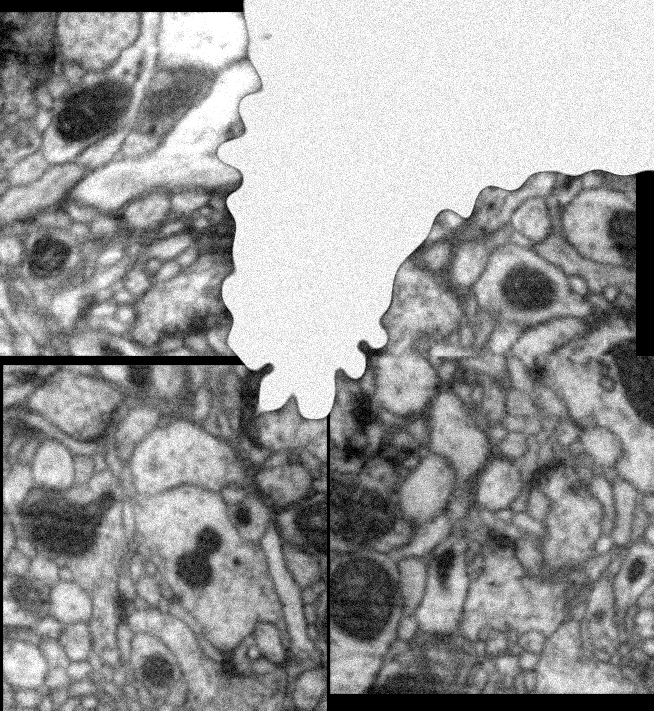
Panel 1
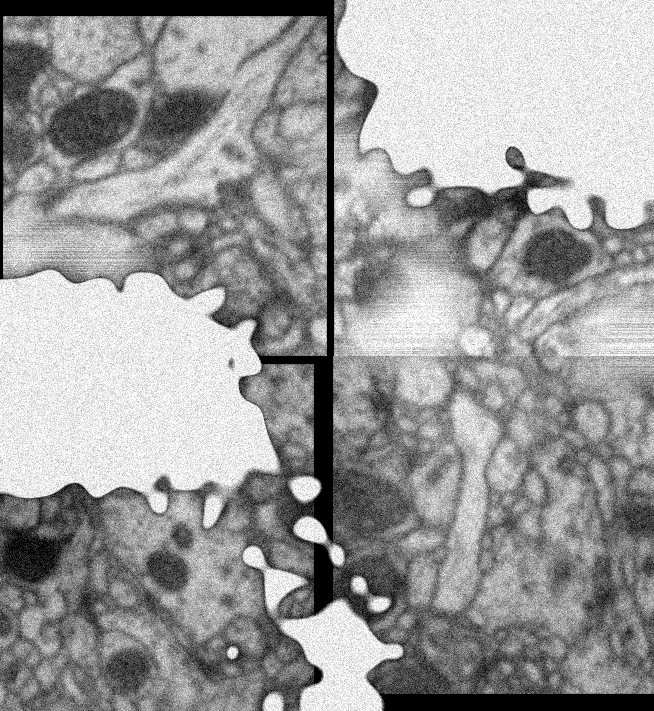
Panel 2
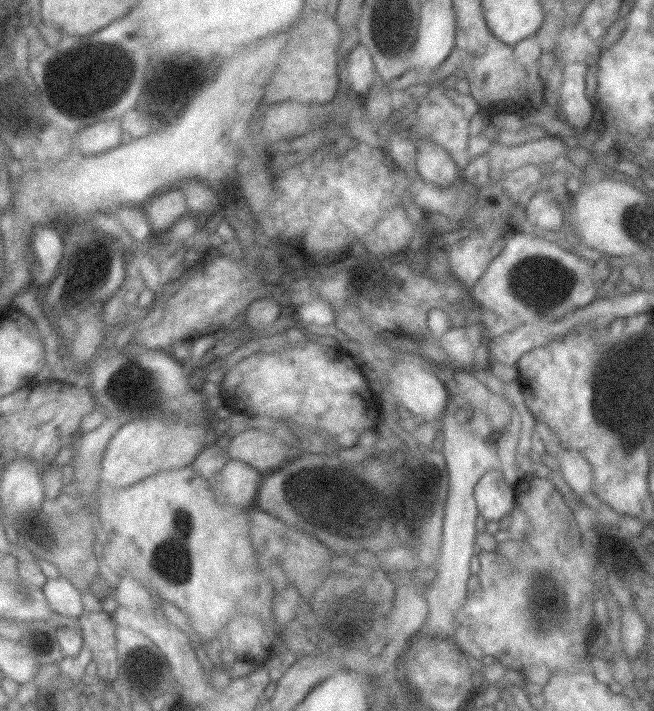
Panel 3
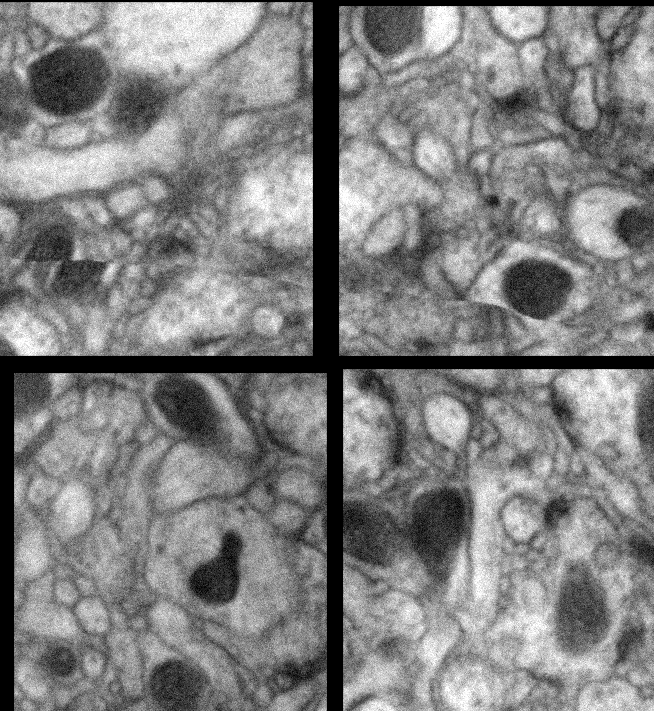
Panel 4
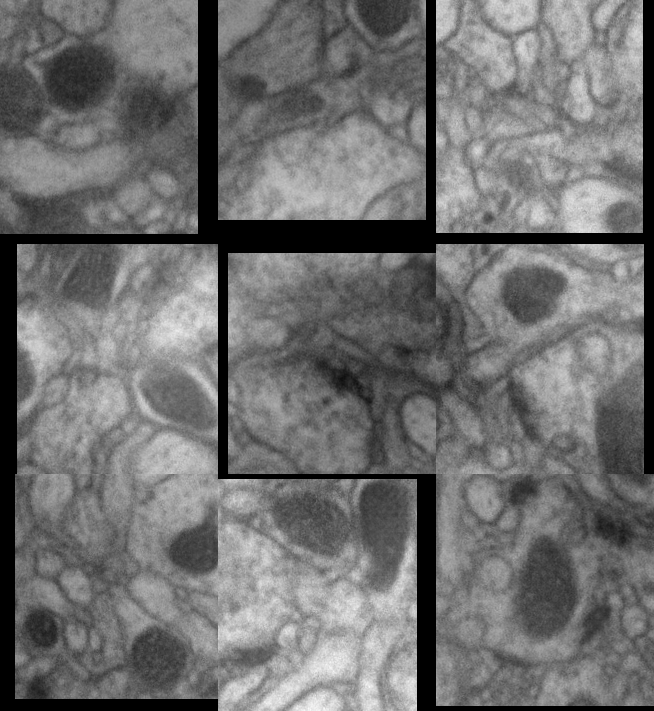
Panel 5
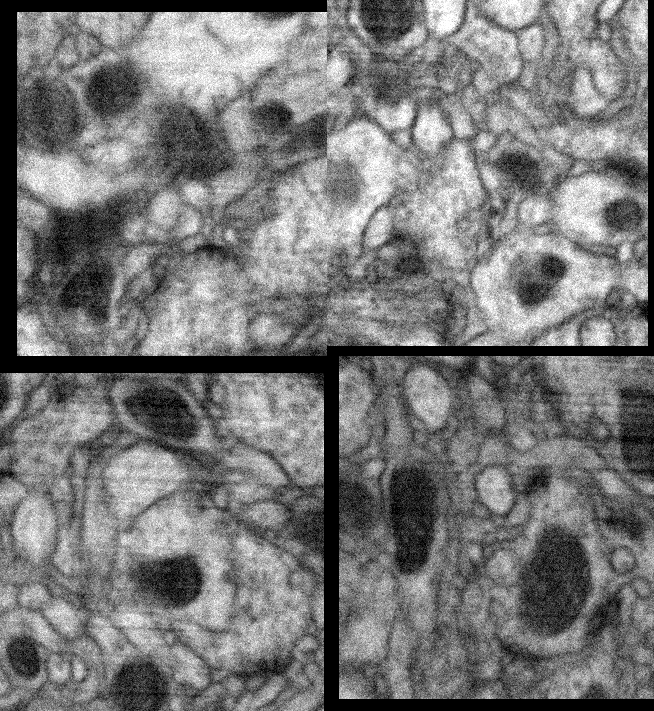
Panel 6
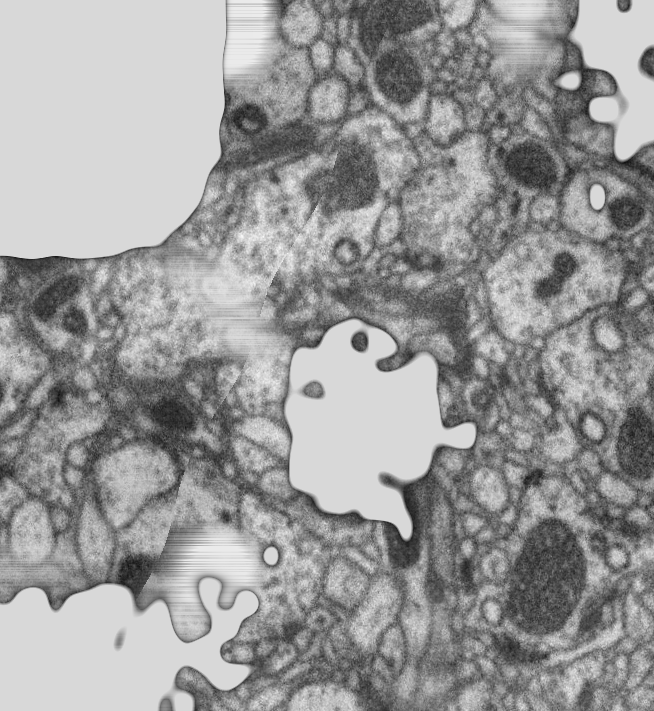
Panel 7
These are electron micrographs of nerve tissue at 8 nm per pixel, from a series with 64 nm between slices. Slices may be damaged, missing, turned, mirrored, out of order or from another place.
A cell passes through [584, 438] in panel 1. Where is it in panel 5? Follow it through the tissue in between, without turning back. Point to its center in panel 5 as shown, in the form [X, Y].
[593, 483]

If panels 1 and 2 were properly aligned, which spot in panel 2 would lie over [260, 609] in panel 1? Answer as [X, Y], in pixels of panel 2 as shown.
[240, 606]

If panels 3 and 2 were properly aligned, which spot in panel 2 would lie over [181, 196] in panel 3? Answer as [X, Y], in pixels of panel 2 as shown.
[172, 217]

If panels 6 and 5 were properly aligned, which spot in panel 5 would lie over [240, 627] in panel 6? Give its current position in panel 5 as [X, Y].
[225, 615]

